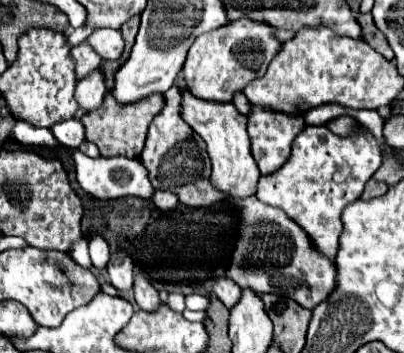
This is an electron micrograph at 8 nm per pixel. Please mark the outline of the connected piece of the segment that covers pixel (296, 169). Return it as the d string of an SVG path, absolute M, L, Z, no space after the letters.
M307 127L297 135L287 163L273 175L259 179L257 197L267 205L283 209L295 223L299 223L299 227L303 227L317 251L333 261L343 231L341 211L345 205L361 197L365 183L379 167L381 145L369 129L359 127L359 135L339 139L339 135L331 133L327 127Z

